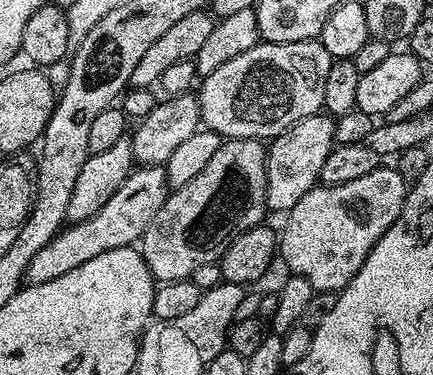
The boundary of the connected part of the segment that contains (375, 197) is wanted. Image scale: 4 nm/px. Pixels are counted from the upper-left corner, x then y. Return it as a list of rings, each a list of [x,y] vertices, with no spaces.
[[[381,166],[370,170],[370,174],[365,174],[362,178],[354,178],[354,182],[342,182],[342,186],[330,186],[320,184],[310,189],[302,198],[298,198],[297,204],[286,214],[288,220],[284,224],[284,232],[278,236],[278,256],[289,269],[291,275],[306,278],[310,286],[316,292],[339,293],[362,270],[370,250],[394,226],[398,214],[402,214],[404,199],[408,197],[410,184],[398,174],[394,166]]]

